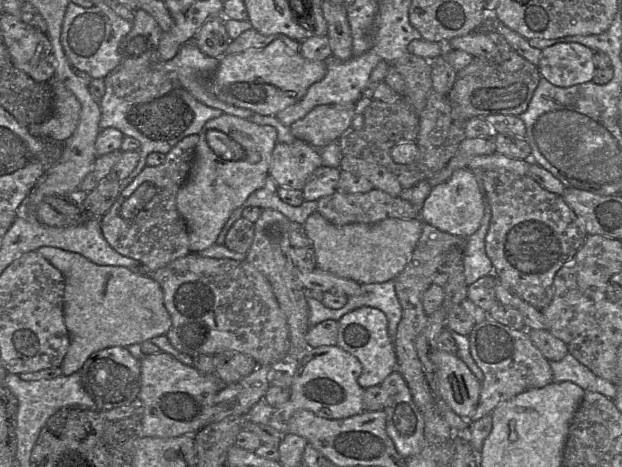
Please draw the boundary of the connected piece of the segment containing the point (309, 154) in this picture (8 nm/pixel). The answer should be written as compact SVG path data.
M298 139L291 144L277 142L269 175L280 187L302 191L313 172L321 166L321 156L309 144Z

